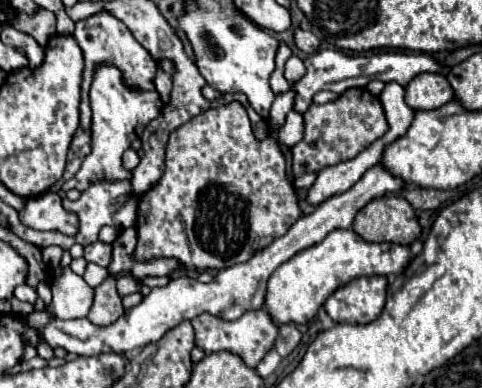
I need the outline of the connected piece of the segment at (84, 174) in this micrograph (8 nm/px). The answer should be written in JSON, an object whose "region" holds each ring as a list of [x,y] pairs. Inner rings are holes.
{"region":[[[113,65],[97,67],[91,85],[91,153],[83,159],[81,169],[63,183],[63,191],[77,189],[85,191],[97,179],[129,179],[131,171],[123,169],[121,155],[139,137],[139,131],[161,115],[165,103],[159,99],[157,91],[131,91],[123,85],[121,71]]]}

